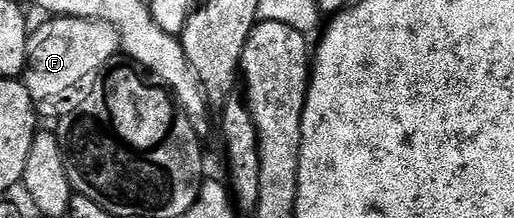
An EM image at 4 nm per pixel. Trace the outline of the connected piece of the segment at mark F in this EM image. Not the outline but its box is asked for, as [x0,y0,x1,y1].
[22,17,121,105]

